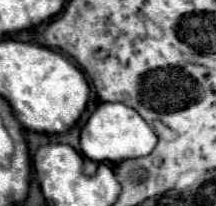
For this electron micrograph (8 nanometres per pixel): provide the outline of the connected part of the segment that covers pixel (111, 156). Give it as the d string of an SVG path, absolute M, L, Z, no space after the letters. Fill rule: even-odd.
M100 103L80 131L80 149L92 161L120 163L126 159L146 157L156 147L156 141L152 127L124 103Z

